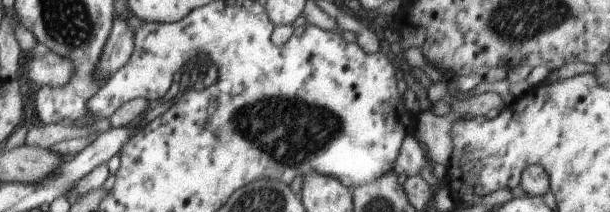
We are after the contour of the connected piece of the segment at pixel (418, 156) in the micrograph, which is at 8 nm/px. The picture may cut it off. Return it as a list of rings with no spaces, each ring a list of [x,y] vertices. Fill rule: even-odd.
[[[408,135],[402,141],[398,157],[394,163],[393,171],[396,175],[420,176],[422,169],[430,162],[428,154],[414,135]]]

